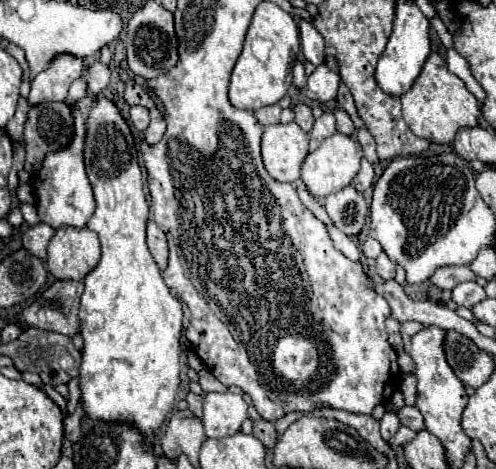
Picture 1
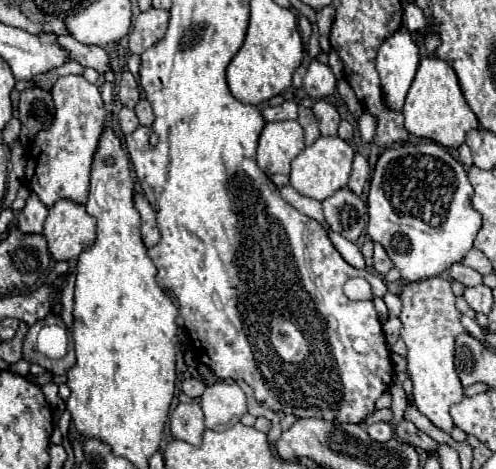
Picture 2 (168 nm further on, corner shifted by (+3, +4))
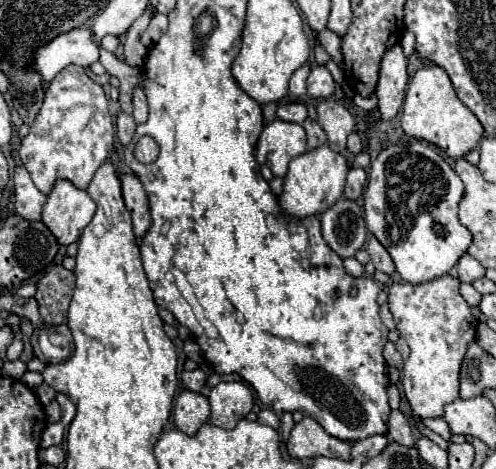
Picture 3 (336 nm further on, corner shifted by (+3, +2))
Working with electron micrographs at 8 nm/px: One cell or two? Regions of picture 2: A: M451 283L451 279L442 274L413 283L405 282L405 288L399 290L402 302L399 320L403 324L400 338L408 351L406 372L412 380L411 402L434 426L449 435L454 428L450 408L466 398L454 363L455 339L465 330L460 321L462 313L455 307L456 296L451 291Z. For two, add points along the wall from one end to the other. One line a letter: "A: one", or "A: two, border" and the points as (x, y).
A: one

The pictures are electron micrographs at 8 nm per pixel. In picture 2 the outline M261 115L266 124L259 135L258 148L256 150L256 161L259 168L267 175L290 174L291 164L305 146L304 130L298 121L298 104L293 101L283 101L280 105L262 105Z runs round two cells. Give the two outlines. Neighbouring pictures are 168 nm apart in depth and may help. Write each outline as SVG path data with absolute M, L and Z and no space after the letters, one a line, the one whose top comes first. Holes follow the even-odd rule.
M283 101L280 105L262 105L261 115L266 122L276 122L298 119L298 104L293 101Z
M298 119L266 122L259 135L257 165L267 175L288 175L294 158L305 147L304 130Z

